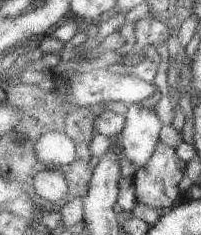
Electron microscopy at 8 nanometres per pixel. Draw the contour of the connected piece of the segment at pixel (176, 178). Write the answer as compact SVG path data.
M159 142L149 163L139 169L135 176L137 201L164 213L183 200L179 183L185 177L185 166L181 167L176 147Z

